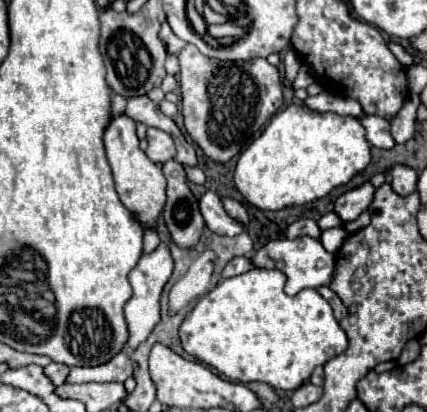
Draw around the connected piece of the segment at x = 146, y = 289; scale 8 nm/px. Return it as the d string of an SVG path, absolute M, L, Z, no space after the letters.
M160 243L160 247L150 255L142 255L138 265L130 271L130 285L134 293L124 307L124 315L128 323L128 343L126 343L128 349L136 349L142 341L146 341L152 329L160 323L160 295L170 275L172 275L172 257L166 243Z

